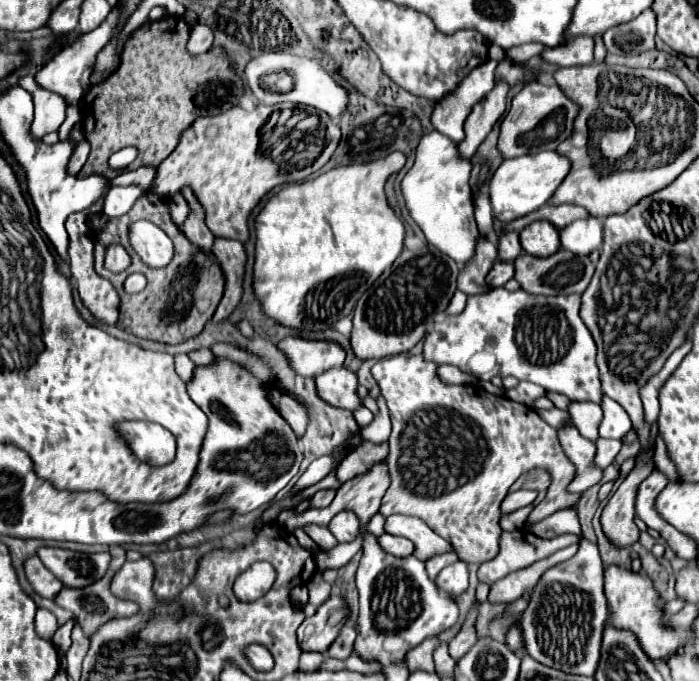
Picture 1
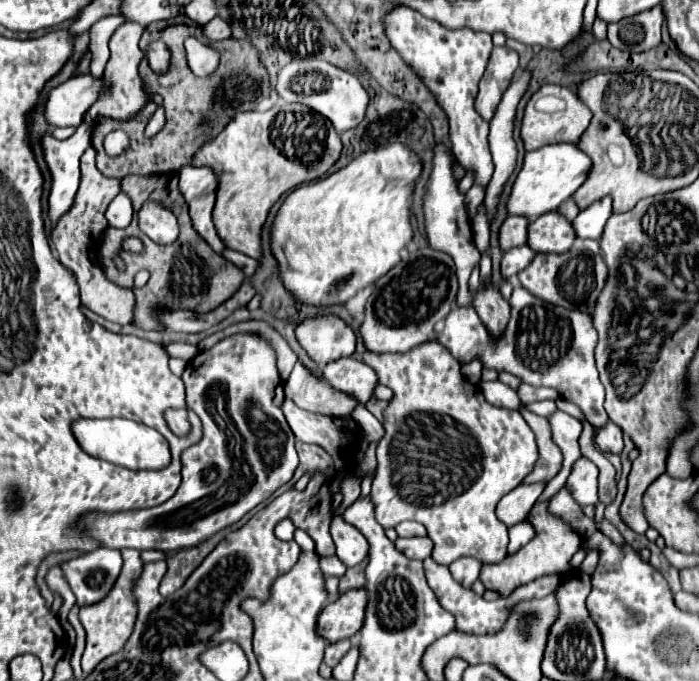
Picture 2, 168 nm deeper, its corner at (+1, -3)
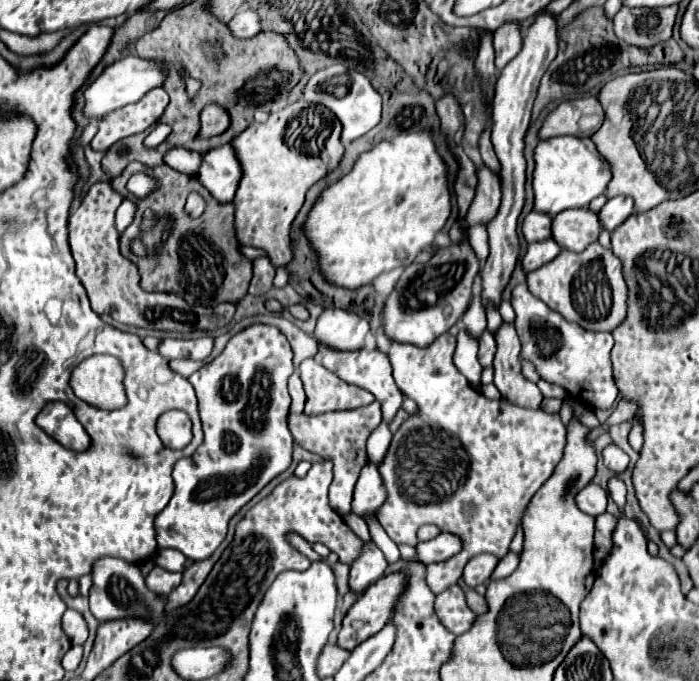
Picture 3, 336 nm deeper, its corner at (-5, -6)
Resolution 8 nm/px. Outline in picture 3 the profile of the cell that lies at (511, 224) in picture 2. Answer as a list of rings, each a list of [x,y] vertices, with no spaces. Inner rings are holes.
[[[529,212],[521,224],[521,232],[523,232],[523,238],[527,240],[527,244],[531,242],[541,242],[541,240],[547,240],[551,238],[551,216],[545,216],[541,212]]]

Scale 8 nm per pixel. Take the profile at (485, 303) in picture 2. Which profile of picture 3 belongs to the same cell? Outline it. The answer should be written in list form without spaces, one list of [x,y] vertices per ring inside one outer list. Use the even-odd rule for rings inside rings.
[[[503,322],[495,332],[497,354],[495,354],[495,386],[513,404],[523,408],[541,408],[541,392],[537,384],[527,382],[521,376],[521,342],[517,338],[515,324]]]

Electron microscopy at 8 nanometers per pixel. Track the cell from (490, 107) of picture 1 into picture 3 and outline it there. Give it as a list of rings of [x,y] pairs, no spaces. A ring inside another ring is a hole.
[[[507,22],[493,34],[493,48],[495,48],[495,68],[501,72],[521,50],[523,38],[519,32],[517,22]]]

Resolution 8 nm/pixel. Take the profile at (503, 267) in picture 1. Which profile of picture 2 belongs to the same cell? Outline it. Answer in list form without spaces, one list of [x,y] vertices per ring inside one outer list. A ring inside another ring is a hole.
[[[521,245],[521,247],[513,247],[507,253],[503,253],[503,261],[501,261],[501,273],[503,277],[513,277],[517,275],[521,269],[525,269],[535,257],[535,251],[529,245]]]

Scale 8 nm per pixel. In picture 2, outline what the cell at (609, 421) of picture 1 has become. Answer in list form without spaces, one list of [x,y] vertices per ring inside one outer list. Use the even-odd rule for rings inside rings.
[[[609,421],[595,435],[595,443],[601,449],[601,453],[615,453],[615,455],[619,455],[623,451],[623,431],[613,421]]]

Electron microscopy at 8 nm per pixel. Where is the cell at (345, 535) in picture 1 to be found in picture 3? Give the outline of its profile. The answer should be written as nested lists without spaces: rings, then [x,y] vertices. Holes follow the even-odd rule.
[[[363,542],[361,556],[353,560],[351,572],[349,572],[349,586],[355,592],[365,592],[367,586],[371,586],[375,580],[381,578],[383,570],[387,568],[387,560],[383,552],[377,548],[375,542]]]

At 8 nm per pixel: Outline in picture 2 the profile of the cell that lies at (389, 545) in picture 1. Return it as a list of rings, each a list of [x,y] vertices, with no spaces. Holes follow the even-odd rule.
[[[413,537],[413,539],[397,539],[395,547],[405,553],[409,559],[425,559],[433,551],[433,541],[429,537]]]

